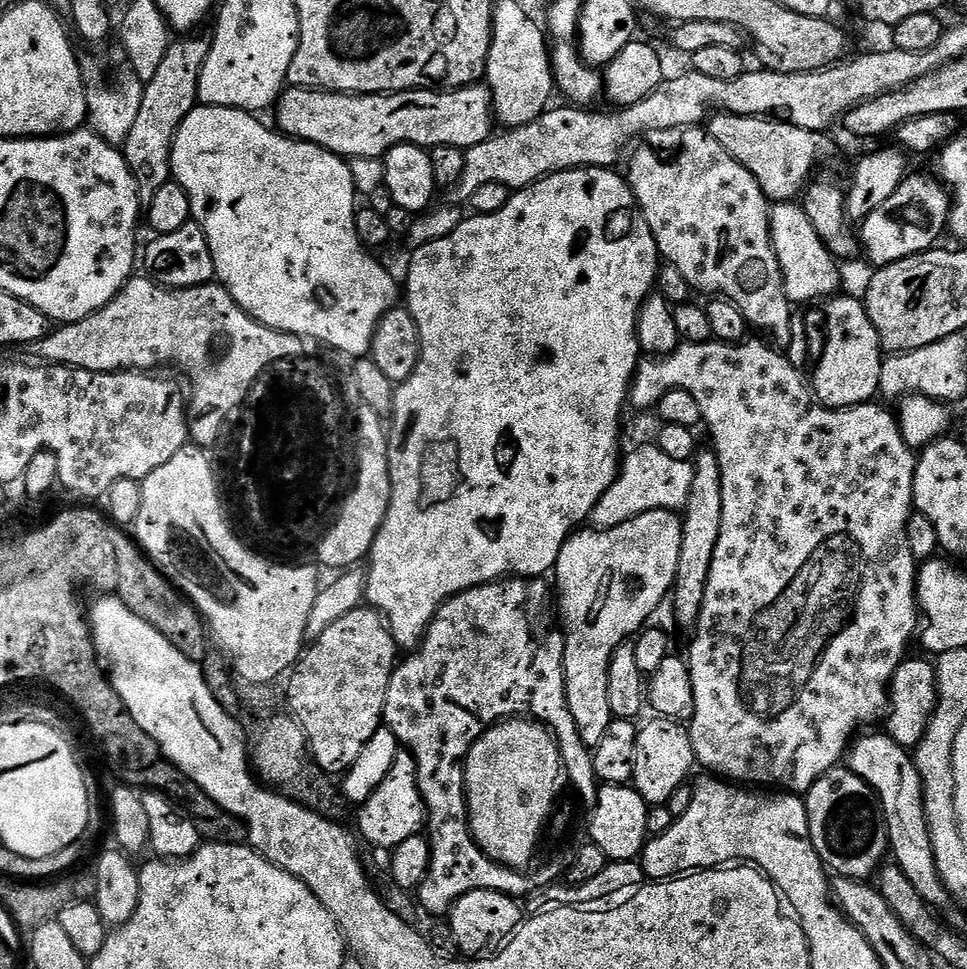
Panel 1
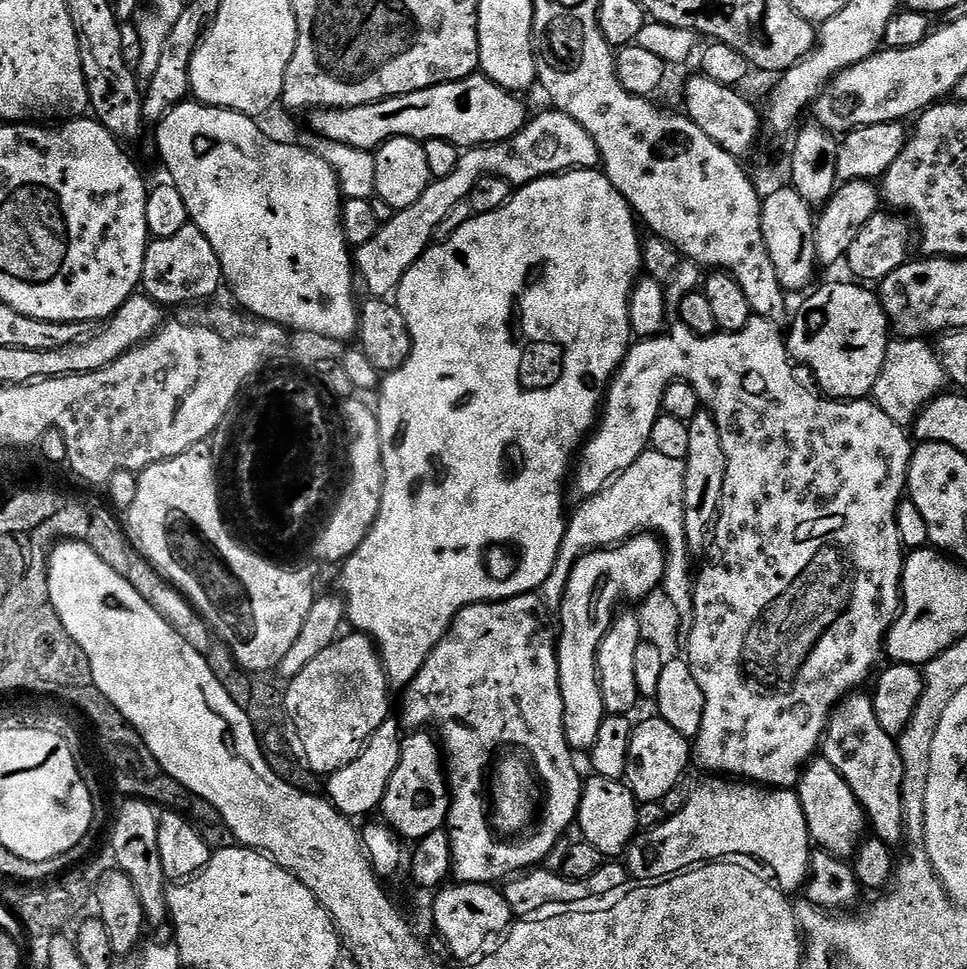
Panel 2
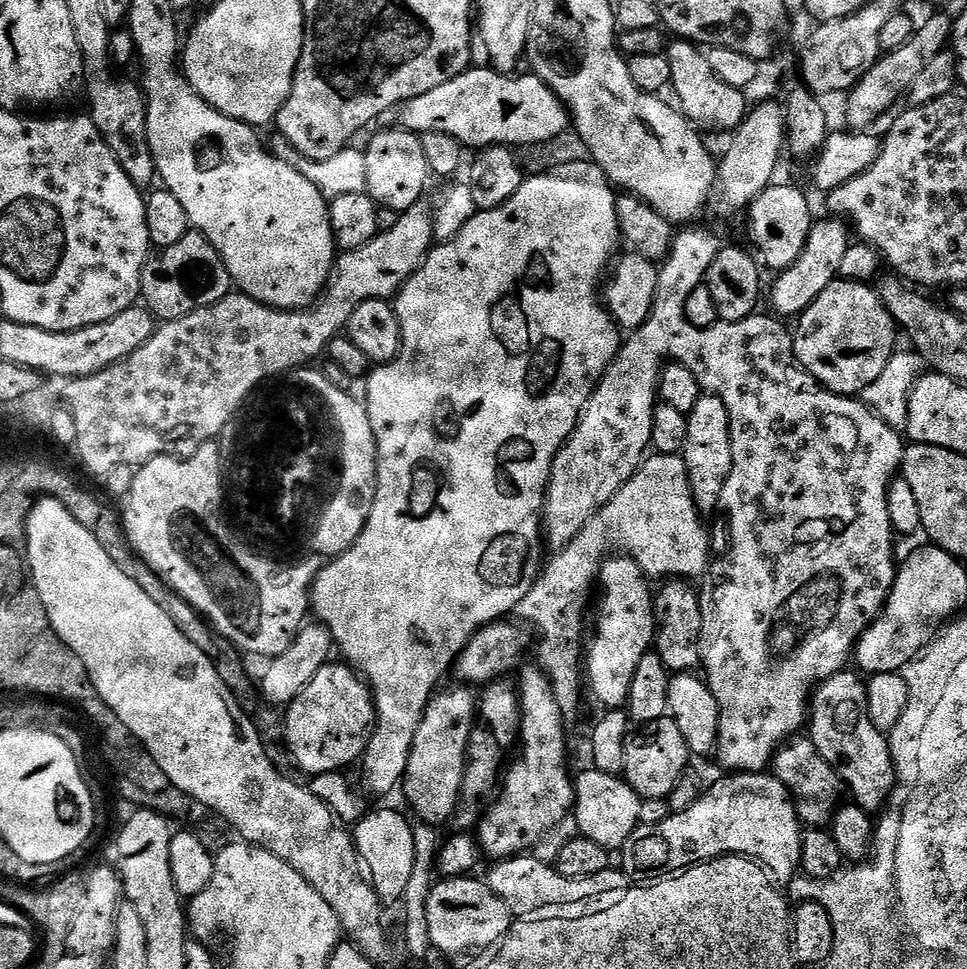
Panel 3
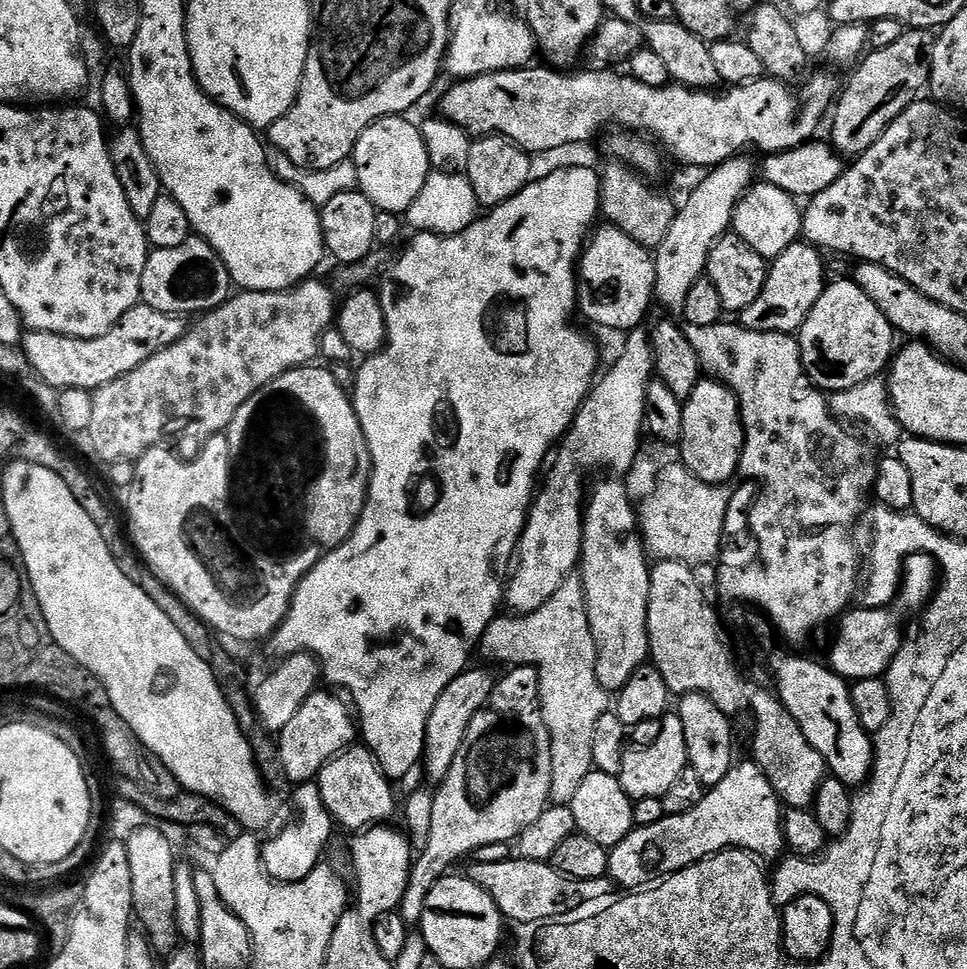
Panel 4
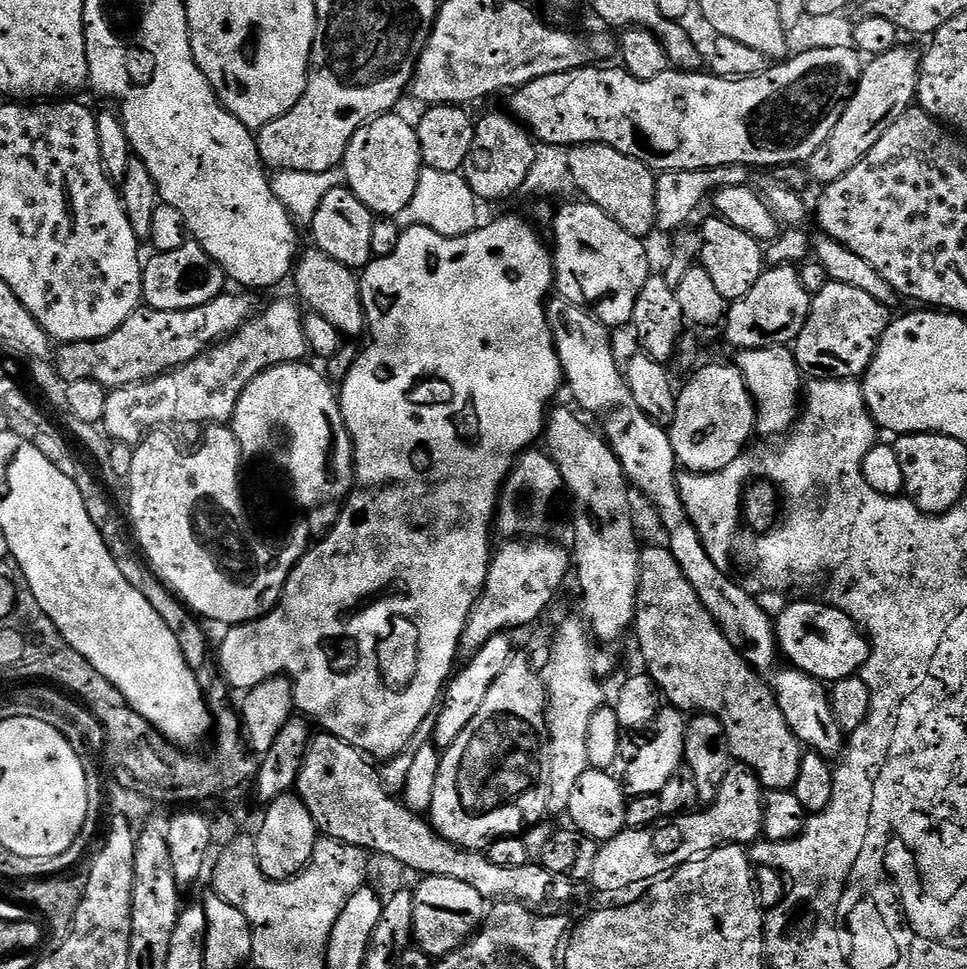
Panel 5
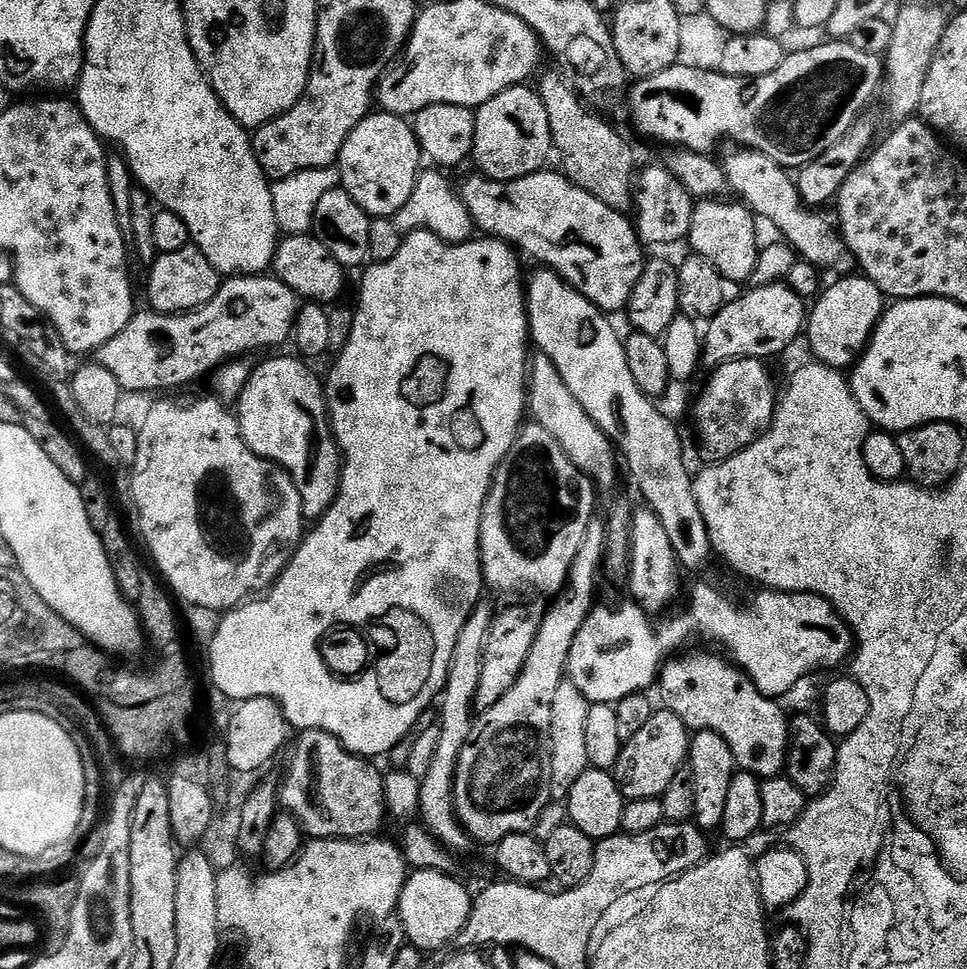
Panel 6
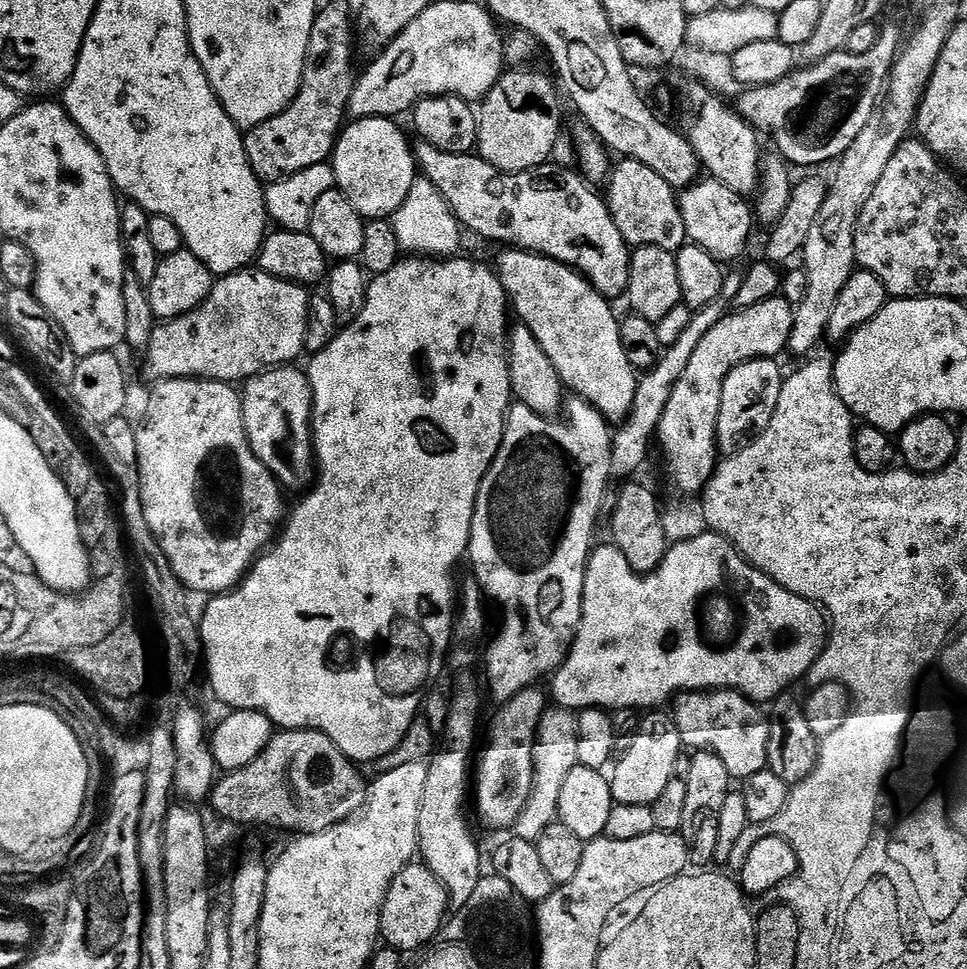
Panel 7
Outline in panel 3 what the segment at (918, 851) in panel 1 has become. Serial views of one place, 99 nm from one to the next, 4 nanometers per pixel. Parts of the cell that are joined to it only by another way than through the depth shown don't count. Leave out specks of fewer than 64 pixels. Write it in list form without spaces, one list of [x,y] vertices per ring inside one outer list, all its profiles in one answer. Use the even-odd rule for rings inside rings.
[[[845,670],[834,674],[813,691],[810,701],[810,728],[812,724],[810,739],[812,745],[818,750],[818,754],[822,758],[826,758],[826,762],[830,762],[830,766],[840,777],[847,795],[848,792],[852,795],[849,796],[851,803],[856,804],[863,812],[876,814],[888,803],[896,768],[892,764],[892,751],[888,749],[887,735],[879,732],[874,726],[874,722],[870,722],[868,689],[865,681],[859,680],[859,678],[861,679],[855,671]]]

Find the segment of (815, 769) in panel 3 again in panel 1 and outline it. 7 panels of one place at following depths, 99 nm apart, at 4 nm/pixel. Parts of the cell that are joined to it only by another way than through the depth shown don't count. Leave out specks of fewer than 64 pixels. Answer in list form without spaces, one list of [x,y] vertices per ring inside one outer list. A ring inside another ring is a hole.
[[[846,766],[831,768],[803,797],[804,805],[808,811],[808,829],[814,850],[820,855],[820,860],[835,875],[849,880],[867,881],[868,875],[875,873],[885,863],[886,853],[889,851],[888,823],[884,820],[884,814],[880,811],[880,802],[876,793],[865,780],[860,780],[858,774],[854,774]]]

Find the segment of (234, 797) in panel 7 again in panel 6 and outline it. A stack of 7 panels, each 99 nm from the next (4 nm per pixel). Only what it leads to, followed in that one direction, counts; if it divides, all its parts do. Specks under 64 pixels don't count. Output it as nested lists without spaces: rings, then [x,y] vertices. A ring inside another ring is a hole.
[[[309,731],[304,749],[296,756],[288,781],[278,792],[281,805],[294,814],[301,829],[318,840],[358,840],[372,838],[384,824],[386,797],[384,776],[349,750],[329,732]]]

